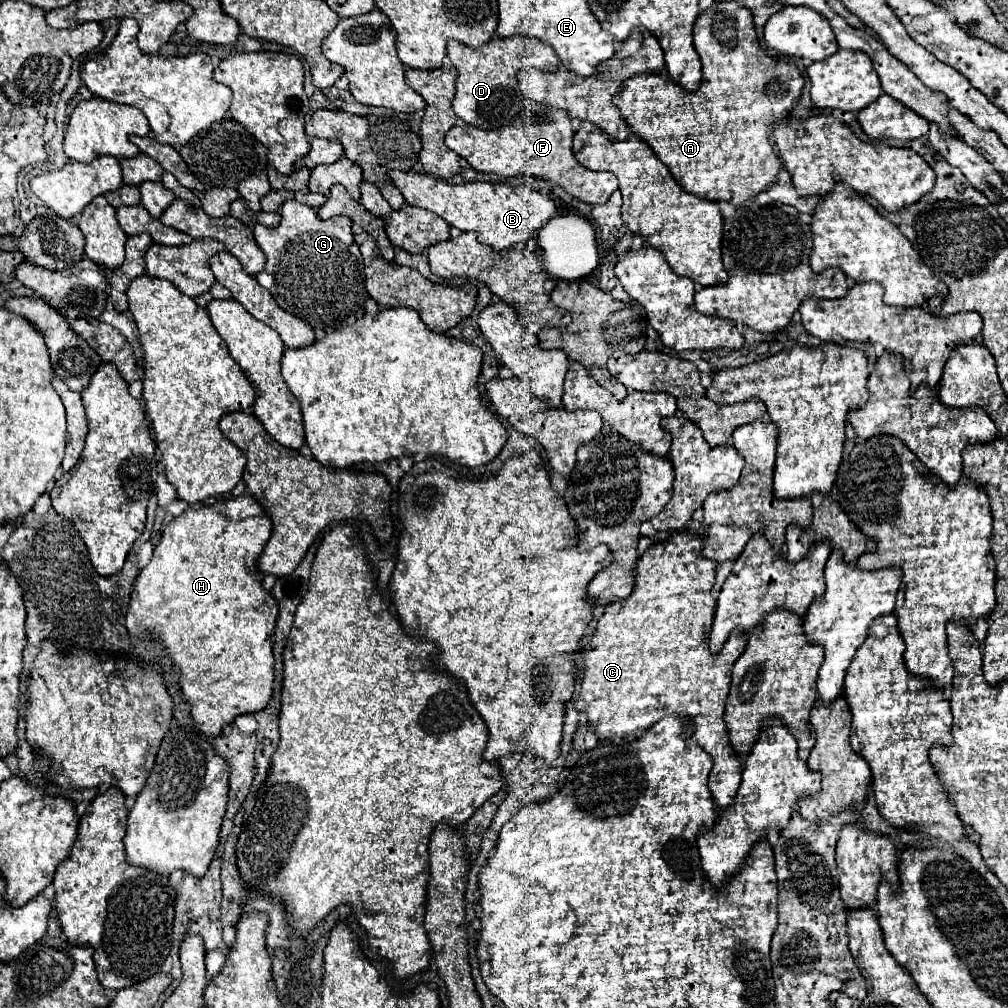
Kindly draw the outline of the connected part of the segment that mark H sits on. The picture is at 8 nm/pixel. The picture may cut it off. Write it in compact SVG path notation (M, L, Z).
M242 494L242 496L232 496L232 498L222 498L216 500L214 504L202 504L202 506L190 506L186 512L182 512L178 518L174 518L162 532L158 546L154 548L152 560L148 562L148 566L144 566L140 570L140 574L136 576L134 582L134 590L132 590L132 600L130 600L130 608L126 614L126 628L132 636L132 642L138 642L136 636L140 636L142 632L148 632L156 638L162 640L164 648L164 656L170 658L172 662L180 664L180 690L186 696L186 700L192 706L192 720L194 726L198 730L202 730L208 736L218 736L224 728L224 724L230 724L236 716L240 714L254 714L258 710L264 710L268 706L268 702L272 700L272 684L274 684L274 654L272 654L272 632L276 630L276 620L278 620L278 604L276 600L272 600L272 594L266 592L262 588L262 580L260 580L260 572L256 568L258 558L268 542L272 534L272 520L266 514L266 510L250 496L250 494Z

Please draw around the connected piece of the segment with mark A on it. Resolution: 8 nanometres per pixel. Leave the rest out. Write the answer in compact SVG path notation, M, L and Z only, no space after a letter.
M720 2L720 4L712 4L708 10L702 10L696 24L694 24L694 48L702 60L702 82L698 86L698 90L694 92L688 92L688 90L682 90L678 84L674 84L670 78L666 78L664 72L642 72L642 74L636 74L632 78L628 78L620 92L616 92L614 96L614 104L620 108L628 128L632 130L632 134L640 136L652 150L654 154L664 162L668 164L674 180L690 194L696 194L700 198L708 198L708 200L714 200L714 202L730 202L730 204L742 204L742 202L748 202L748 200L754 200L756 194L760 194L762 190L766 190L768 186L772 186L782 170L782 162L780 158L776 156L774 152L774 128L786 118L786 110L792 106L794 100L800 98L802 94L802 86L804 86L804 78L800 76L800 70L796 68L796 64L790 64L786 62L782 56L772 56L768 54L760 42L758 42L758 36L756 36L756 30L754 30L754 20L752 20L752 12L750 8L746 6L740 6L740 4L734 4L734 2Z

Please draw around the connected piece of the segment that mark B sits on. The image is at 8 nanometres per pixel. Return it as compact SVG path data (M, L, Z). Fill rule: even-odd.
M392 170L390 178L408 204L438 214L450 226L456 226L462 232L466 230L476 232L482 244L488 244L496 250L504 250L520 240L528 240L534 232L542 228L544 222L556 216L556 204L534 188L520 190L520 188L510 188L508 184L502 182L448 184L430 174L418 174L412 170L408 172Z

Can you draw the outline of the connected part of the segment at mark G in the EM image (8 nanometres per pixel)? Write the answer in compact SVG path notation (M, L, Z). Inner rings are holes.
M288 200L280 208L282 222L276 228L268 228L264 224L254 226L254 238L260 250L266 256L266 266L262 272L256 274L260 286L264 286L280 308L298 316L300 320L308 322L312 328L322 328L324 332L332 332L340 326L352 324L364 316L364 304L370 298L364 288L364 270L362 270L362 256L352 236L352 220L348 216L334 216L332 220L320 220L316 210Z

